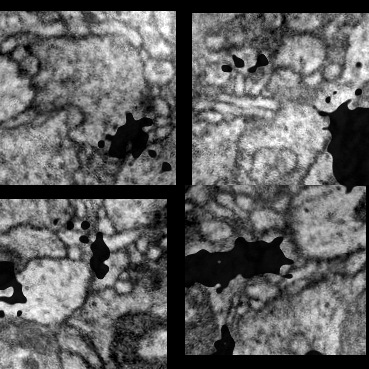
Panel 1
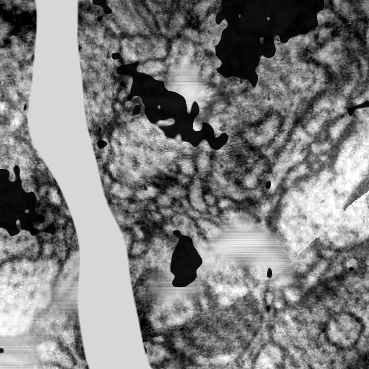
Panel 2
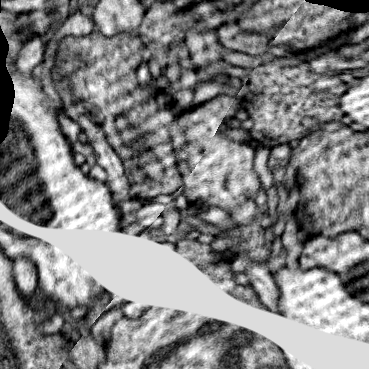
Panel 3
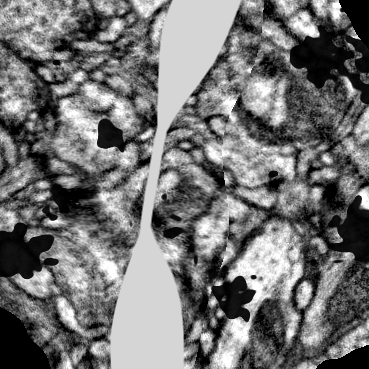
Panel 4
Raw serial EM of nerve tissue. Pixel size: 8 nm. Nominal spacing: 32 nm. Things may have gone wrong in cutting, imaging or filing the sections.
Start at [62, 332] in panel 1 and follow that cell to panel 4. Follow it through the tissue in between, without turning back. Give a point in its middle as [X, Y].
[277, 31]

